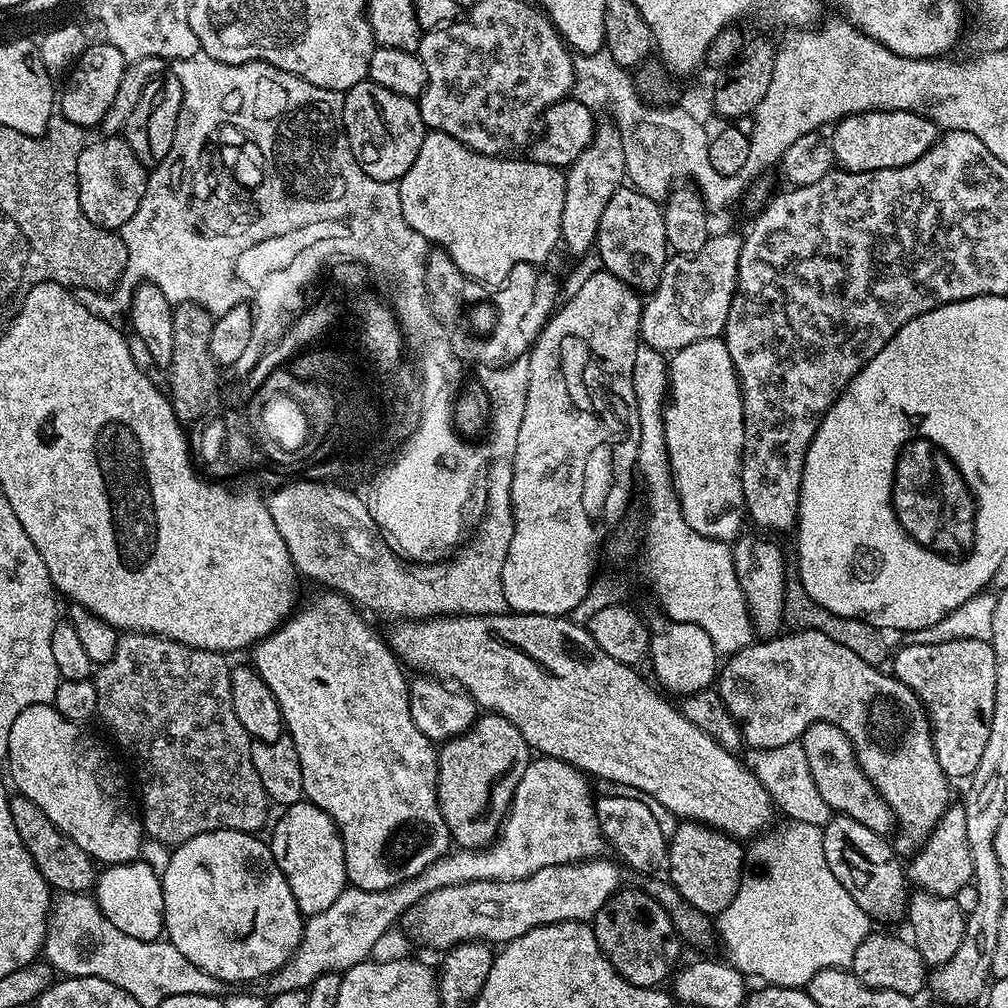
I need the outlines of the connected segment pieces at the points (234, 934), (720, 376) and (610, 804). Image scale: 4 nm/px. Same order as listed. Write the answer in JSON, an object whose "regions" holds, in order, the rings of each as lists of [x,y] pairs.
{"regions":[[[[230,830],[198,834],[198,838],[190,838],[186,843],[175,845],[171,849],[169,865],[162,877],[164,885],[164,932],[167,939],[179,952],[186,954],[186,958],[190,958],[190,962],[194,962],[194,966],[206,970],[206,974],[214,974],[214,978],[223,980],[228,986],[248,984],[251,980],[261,979],[260,981],[263,981],[271,976],[292,957],[294,950],[300,945],[300,939],[304,933],[305,917],[298,910],[294,896],[290,894],[290,886],[286,882],[282,870],[278,870],[278,866],[274,862],[271,847],[265,841],[263,844],[259,840],[260,838],[259,835],[251,832],[231,832]]],[[[723,339],[699,340],[671,353],[668,395],[662,411],[672,485],[676,487],[676,497],[680,499],[680,509],[686,522],[690,522],[695,532],[709,536],[711,540],[735,541],[741,535],[740,527],[746,524],[740,481],[740,463],[744,453],[744,394]]],[[[636,794],[620,795],[624,796],[604,796],[595,801],[596,820],[601,834],[611,850],[613,848],[634,871],[641,874],[659,873],[668,858],[669,837],[666,832],[664,836],[664,828],[652,813],[653,805],[647,799]]]]}

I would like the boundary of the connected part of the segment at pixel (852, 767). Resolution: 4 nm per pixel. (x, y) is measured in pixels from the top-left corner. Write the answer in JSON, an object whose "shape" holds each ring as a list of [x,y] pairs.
{"shape":[[[819,720],[804,731],[798,742],[806,750],[806,766],[810,766],[810,778],[814,778],[814,786],[818,786],[818,794],[822,794],[826,806],[830,806],[833,813],[854,818],[854,822],[862,822],[862,826],[870,826],[870,830],[879,836],[887,837],[894,828],[892,811],[861,770],[850,738],[846,738],[838,726]]]}

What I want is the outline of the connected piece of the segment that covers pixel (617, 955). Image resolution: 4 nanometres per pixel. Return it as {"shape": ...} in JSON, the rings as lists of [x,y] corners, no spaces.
{"shape":[[[621,887],[604,903],[602,910],[598,910],[591,926],[602,954],[611,962],[614,970],[626,978],[626,982],[643,988],[654,988],[663,985],[663,980],[673,975],[682,939],[663,906],[644,892],[642,887]]]}

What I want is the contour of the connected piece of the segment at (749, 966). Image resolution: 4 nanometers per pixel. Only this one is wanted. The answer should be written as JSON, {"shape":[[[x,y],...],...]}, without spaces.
{"shape":[[[797,820],[783,823],[757,835],[747,845],[740,885],[730,906],[715,917],[714,928],[718,936],[720,932],[724,952],[728,955],[725,956],[727,963],[743,972],[745,977],[757,976],[765,985],[778,988],[804,988],[814,974],[822,970],[851,969],[854,950],[862,946],[869,934],[870,918],[862,906],[846,894],[846,886],[834,878],[830,862],[826,862],[824,829]]]}

